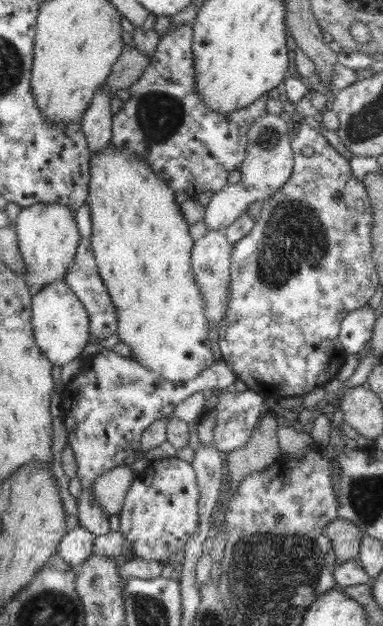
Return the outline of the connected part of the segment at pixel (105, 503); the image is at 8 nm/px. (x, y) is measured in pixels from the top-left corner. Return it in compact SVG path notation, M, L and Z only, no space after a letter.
M121 464L113 467L108 473L100 475L100 479L94 483L92 495L106 515L110 516L122 510L124 499L136 474L130 466Z

